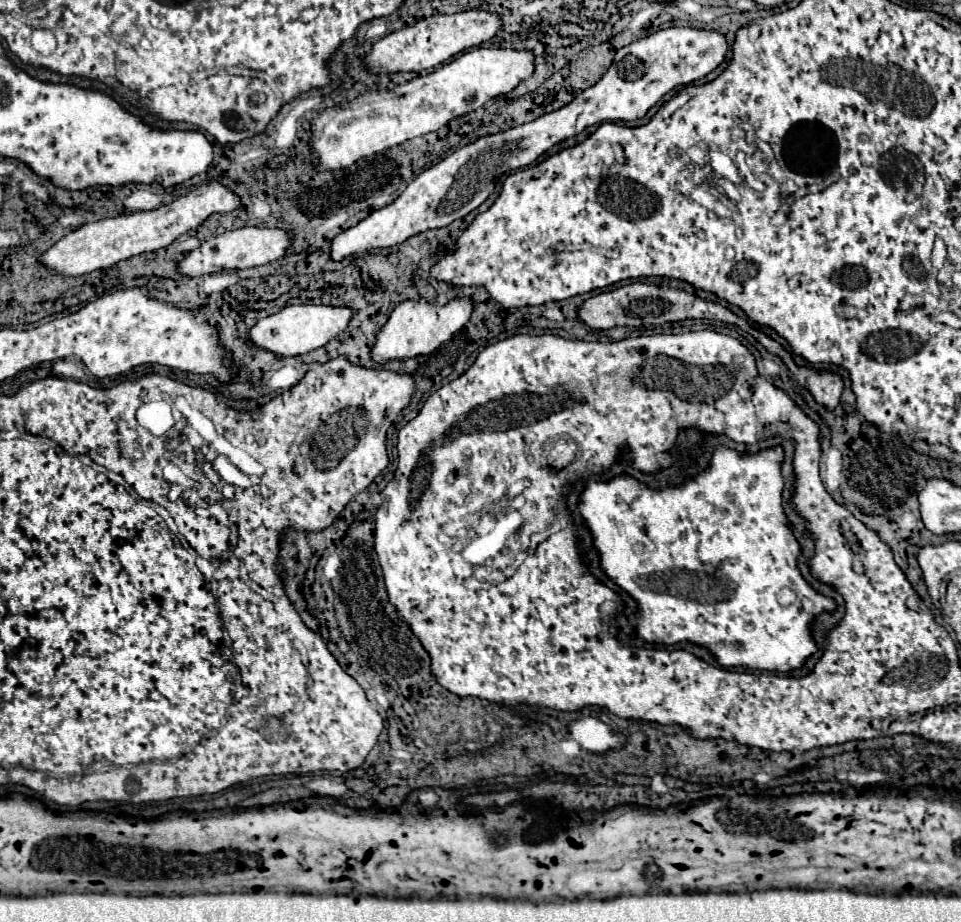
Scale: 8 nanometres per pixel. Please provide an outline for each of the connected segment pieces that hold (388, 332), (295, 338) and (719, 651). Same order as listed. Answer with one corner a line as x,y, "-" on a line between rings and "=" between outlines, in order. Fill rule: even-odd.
469,297
453,299
447,305
431,305
425,301
403,301
389,315
387,323
377,333
377,341
371,347
371,359
375,363
389,363
393,359
409,359
429,355
439,349
451,335
455,335
469,319
473,303
=
291,305
257,321
249,331
249,341
265,351
271,351
279,357
297,357
309,353
317,347
323,347
327,341
337,337
353,315
349,307
325,307
325,305
=
777,445
773,449
759,451
757,455
737,455
729,447
717,447
715,455
711,459
711,465
707,471
695,477
695,481
685,481
683,485
675,485
669,489
649,489
647,485
639,483
633,477
615,477
607,483
591,481
587,489
583,491
579,499
579,513
587,521
587,527
593,533
593,543
601,557
603,571
621,585
637,603
639,603
639,625
637,625
637,637
647,643
663,643
663,645
677,645
681,641
691,641
697,645
707,647
723,667
747,667
747,669
761,669
761,671
781,671
787,673
791,669
799,669
809,655
817,651
817,645
811,637
809,623
813,617
817,617
823,611
835,611
835,601
819,595
815,589
811,589
807,583
801,583
801,571
797,569
797,555
801,551
799,543
795,541
791,529
785,525
785,513
781,507
781,491
783,491
783,479
781,479
781,461
783,461
783,449
-
789,589
795,597
791,605
779,605
781,603
781,591

